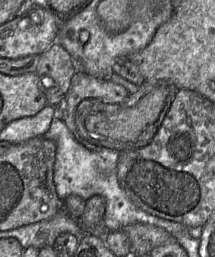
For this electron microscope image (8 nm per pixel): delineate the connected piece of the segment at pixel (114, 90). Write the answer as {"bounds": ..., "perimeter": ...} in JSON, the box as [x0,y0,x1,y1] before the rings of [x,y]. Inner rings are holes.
{"bounds":[58,70,129,150],"perimeter":[[[78,70],[63,102],[58,106],[59,116],[81,144],[90,150],[97,150],[102,147],[87,141],[78,133],[75,114],[79,103],[84,99],[98,99],[105,104],[123,104],[129,94],[128,90],[120,84]]]}

